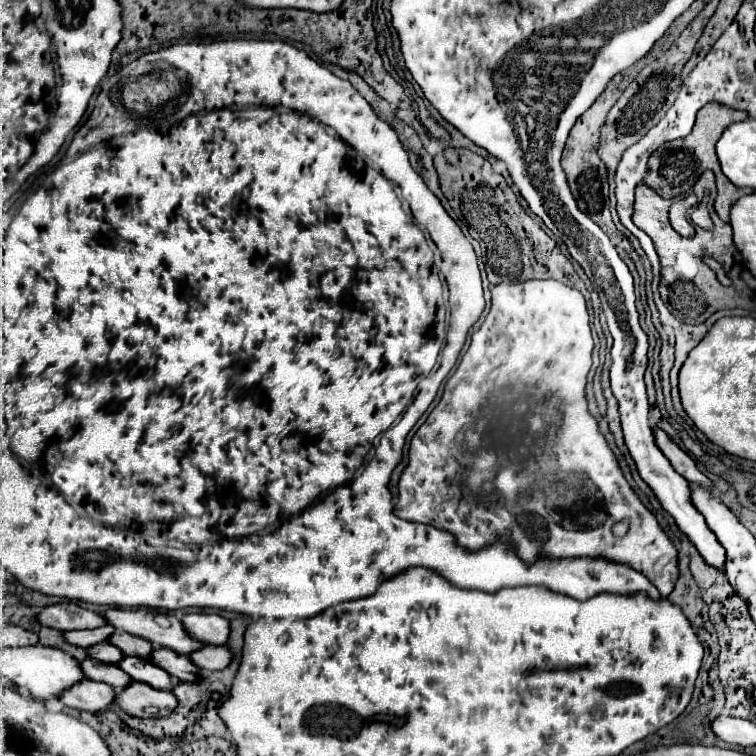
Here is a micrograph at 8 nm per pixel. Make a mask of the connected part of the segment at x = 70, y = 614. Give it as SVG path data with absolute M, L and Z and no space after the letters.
M60 603L44 607L38 615L38 621L46 627L60 629L60 631L78 631L78 629L96 629L106 625L104 617L78 607L76 603Z

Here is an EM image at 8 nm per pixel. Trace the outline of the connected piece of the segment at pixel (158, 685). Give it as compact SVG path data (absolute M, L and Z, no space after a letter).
M124 657L120 663L118 663L120 669L124 669L134 681L142 681L142 683L148 683L150 687L154 689L162 689L162 691L172 691L174 689L174 681L172 677L154 667L152 661L148 659L140 659L140 657Z

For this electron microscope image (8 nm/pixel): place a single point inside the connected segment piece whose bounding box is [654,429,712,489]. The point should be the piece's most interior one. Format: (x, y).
(683, 465)

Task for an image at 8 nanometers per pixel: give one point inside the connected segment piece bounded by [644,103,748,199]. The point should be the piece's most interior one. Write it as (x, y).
(673, 172)

